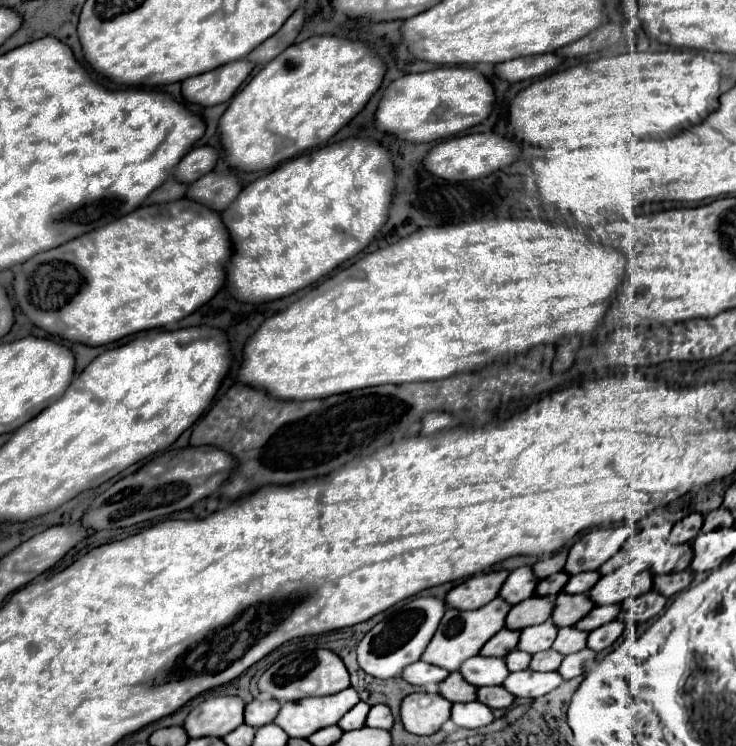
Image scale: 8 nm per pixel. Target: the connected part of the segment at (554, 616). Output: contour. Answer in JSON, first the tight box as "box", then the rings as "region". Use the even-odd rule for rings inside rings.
{"box":[551,594,593,628],"region":[[[557,594],[553,598],[553,612],[551,612],[551,622],[557,628],[565,626],[575,626],[585,614],[589,614],[593,608],[593,602],[583,596],[583,594]]]}

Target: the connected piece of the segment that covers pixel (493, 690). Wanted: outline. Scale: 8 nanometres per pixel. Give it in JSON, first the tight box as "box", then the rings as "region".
{"box":[477,686,513,708],"region":[[[485,686],[477,688],[477,702],[487,704],[489,708],[509,708],[513,704],[513,696],[503,686]]]}

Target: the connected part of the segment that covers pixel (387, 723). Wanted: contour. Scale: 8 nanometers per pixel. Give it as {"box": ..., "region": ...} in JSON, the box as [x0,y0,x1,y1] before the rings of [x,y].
{"box":[365,706,393,730],"region":[[[373,706],[367,714],[365,726],[369,728],[381,728],[381,730],[391,730],[393,726],[393,716],[387,706]]]}

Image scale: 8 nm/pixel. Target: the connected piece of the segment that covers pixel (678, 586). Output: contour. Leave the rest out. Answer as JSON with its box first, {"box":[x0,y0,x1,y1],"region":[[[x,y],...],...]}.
{"box":[653,570,693,598],"region":[[[691,570],[671,572],[671,574],[665,574],[665,576],[663,576],[663,586],[661,586],[661,584],[657,584],[657,576],[655,576],[655,578],[653,578],[653,590],[657,590],[659,594],[663,594],[663,596],[669,598],[669,596],[685,590],[685,588],[689,586],[691,578],[693,578],[693,572],[691,572]]]}

